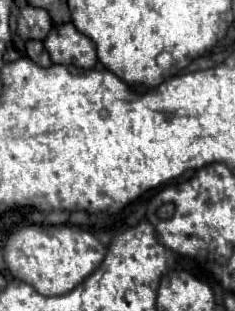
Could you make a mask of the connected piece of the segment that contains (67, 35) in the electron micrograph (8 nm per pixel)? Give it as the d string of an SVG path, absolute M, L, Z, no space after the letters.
M72 22L52 26L50 34L44 40L44 46L50 52L52 62L72 64L78 68L96 66L96 44L78 32Z

